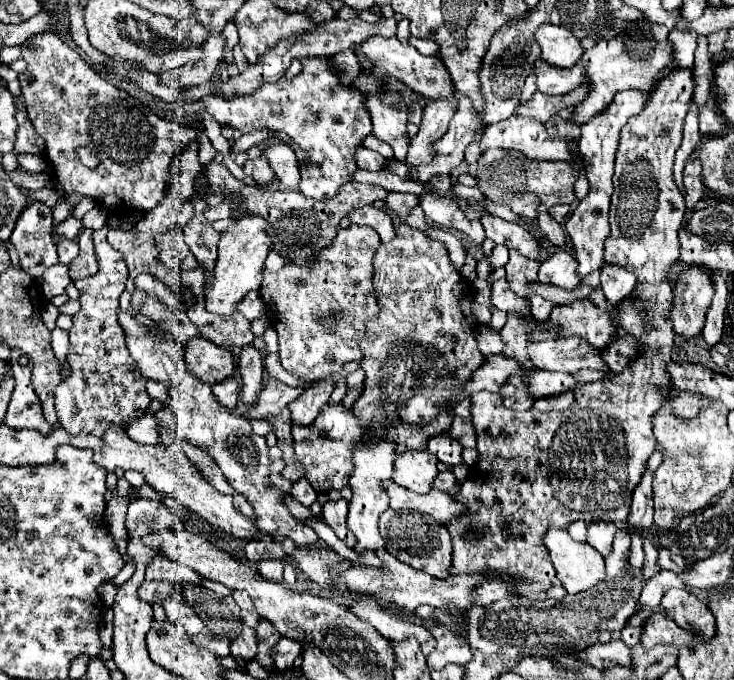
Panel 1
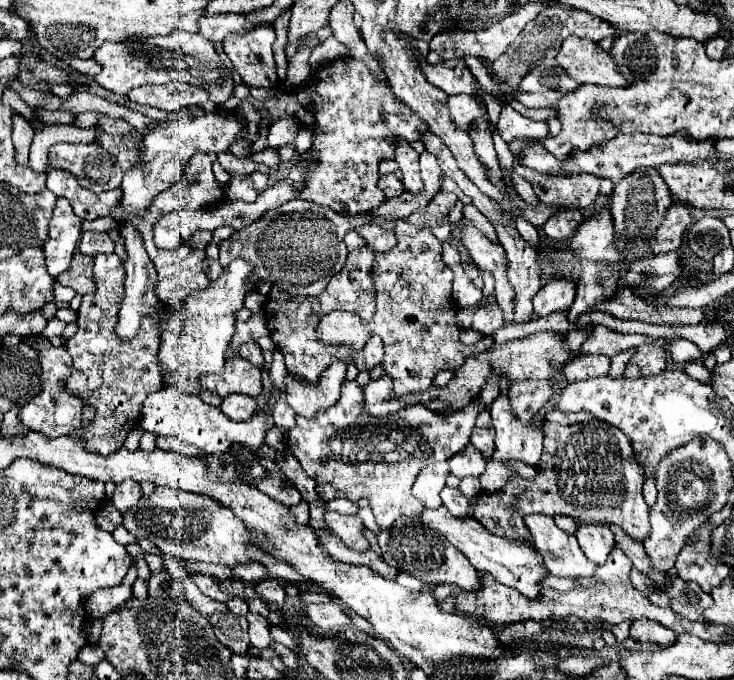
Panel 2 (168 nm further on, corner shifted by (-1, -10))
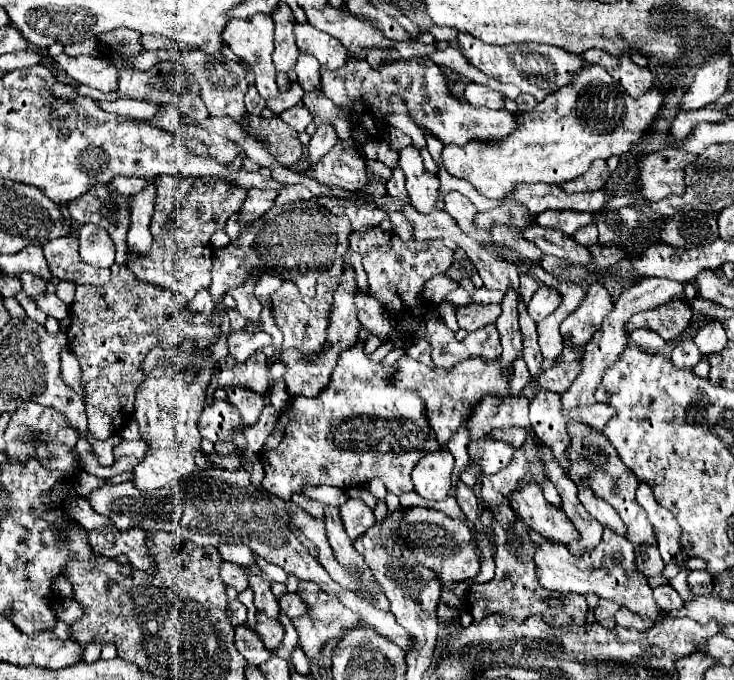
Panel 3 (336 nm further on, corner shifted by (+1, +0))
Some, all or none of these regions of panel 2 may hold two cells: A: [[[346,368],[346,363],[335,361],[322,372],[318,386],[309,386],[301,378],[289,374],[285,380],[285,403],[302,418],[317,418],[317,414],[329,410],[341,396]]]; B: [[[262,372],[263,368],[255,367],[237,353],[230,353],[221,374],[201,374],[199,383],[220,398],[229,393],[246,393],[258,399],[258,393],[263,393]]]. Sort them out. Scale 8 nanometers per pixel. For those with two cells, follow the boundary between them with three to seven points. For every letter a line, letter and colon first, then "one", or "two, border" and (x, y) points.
A: one
B: one

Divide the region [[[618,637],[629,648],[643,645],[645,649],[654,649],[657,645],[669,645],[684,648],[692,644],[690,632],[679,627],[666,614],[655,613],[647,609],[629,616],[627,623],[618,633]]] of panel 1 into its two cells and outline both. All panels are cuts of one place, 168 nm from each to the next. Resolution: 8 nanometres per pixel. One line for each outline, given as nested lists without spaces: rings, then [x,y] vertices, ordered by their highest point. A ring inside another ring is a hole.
[[[647,609],[645,612],[635,612],[629,616],[627,623],[618,633],[618,637],[626,643],[629,648],[639,645],[641,642],[641,631],[644,621],[651,616],[652,611]]]
[[[652,612],[644,621],[640,645],[645,649],[654,649],[662,644],[684,648],[692,644],[692,636],[666,614]]]

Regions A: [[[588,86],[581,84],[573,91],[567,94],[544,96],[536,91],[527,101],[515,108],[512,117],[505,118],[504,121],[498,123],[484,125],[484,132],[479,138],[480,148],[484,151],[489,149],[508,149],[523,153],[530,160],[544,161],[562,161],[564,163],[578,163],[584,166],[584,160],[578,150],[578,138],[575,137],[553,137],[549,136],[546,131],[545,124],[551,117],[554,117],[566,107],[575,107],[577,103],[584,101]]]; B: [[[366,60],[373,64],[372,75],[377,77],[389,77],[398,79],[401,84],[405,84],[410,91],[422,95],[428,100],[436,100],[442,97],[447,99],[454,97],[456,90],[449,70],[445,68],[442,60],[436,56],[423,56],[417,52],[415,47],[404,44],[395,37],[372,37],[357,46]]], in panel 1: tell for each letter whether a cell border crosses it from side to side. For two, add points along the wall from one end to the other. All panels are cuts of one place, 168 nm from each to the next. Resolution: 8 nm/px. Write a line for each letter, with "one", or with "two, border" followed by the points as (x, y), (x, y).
A: two, border (513, 114), (531, 116), (543, 123)
B: one

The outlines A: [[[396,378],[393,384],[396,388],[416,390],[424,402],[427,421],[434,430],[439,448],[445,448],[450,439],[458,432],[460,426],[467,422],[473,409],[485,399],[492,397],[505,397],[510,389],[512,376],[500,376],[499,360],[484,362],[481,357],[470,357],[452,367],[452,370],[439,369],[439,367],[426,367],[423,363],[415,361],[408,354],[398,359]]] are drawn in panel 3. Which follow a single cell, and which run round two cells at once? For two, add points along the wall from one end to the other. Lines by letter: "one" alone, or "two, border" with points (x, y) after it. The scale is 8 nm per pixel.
A: one

